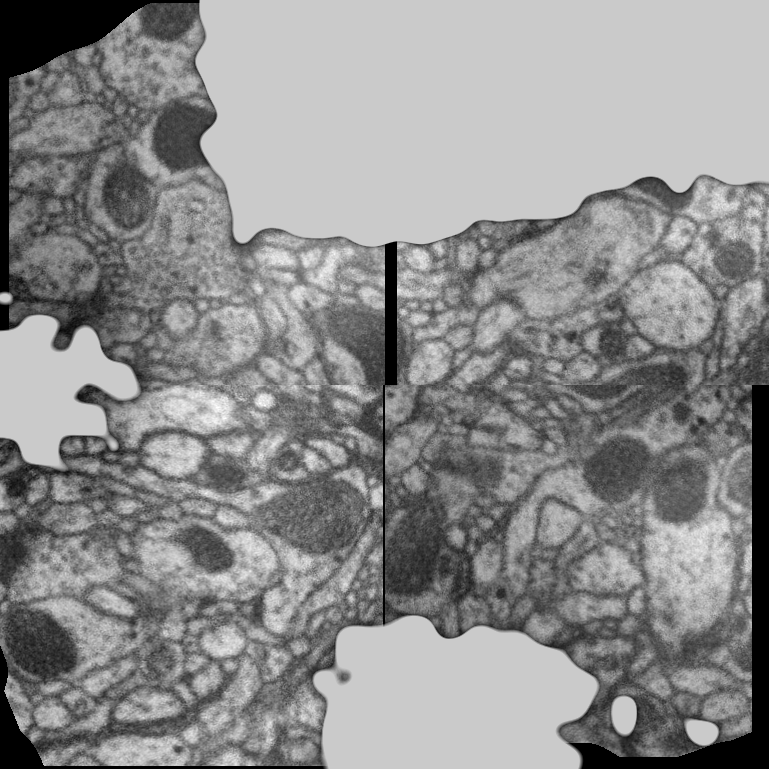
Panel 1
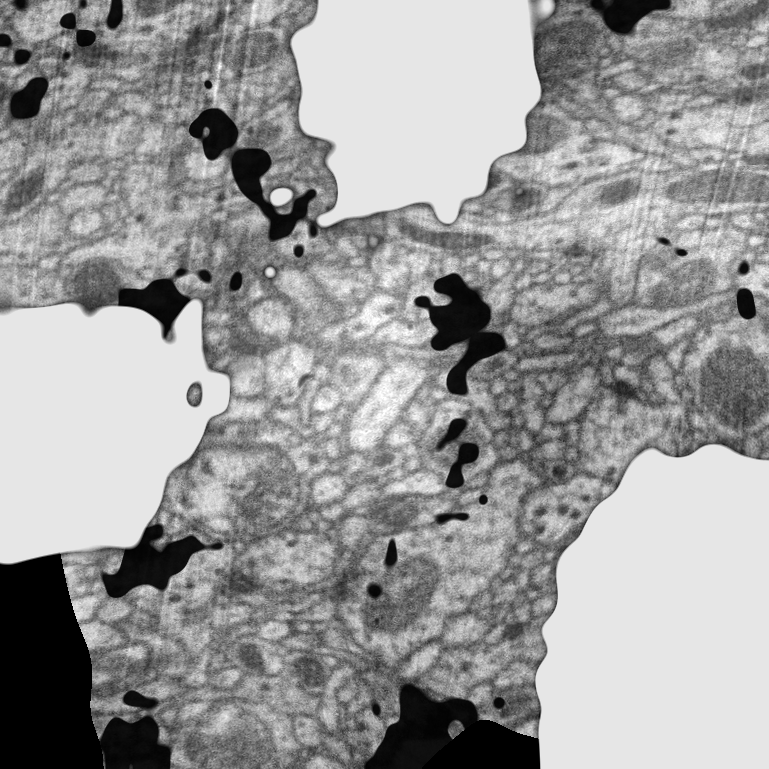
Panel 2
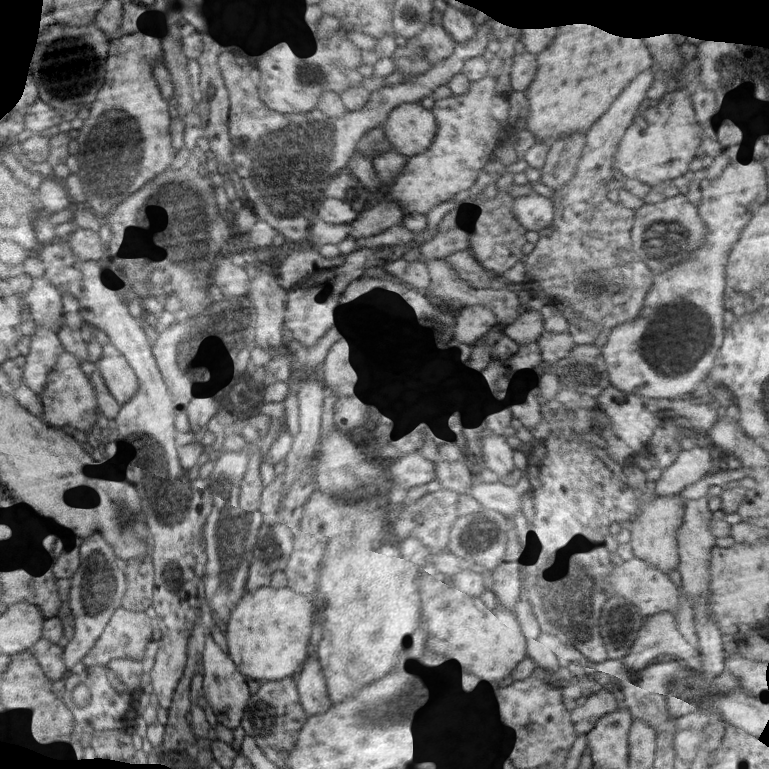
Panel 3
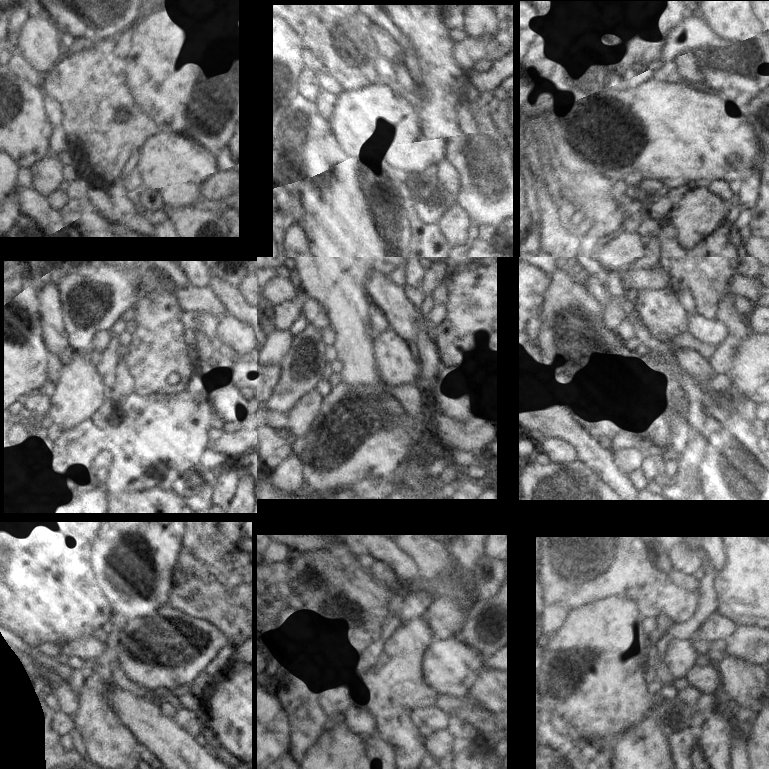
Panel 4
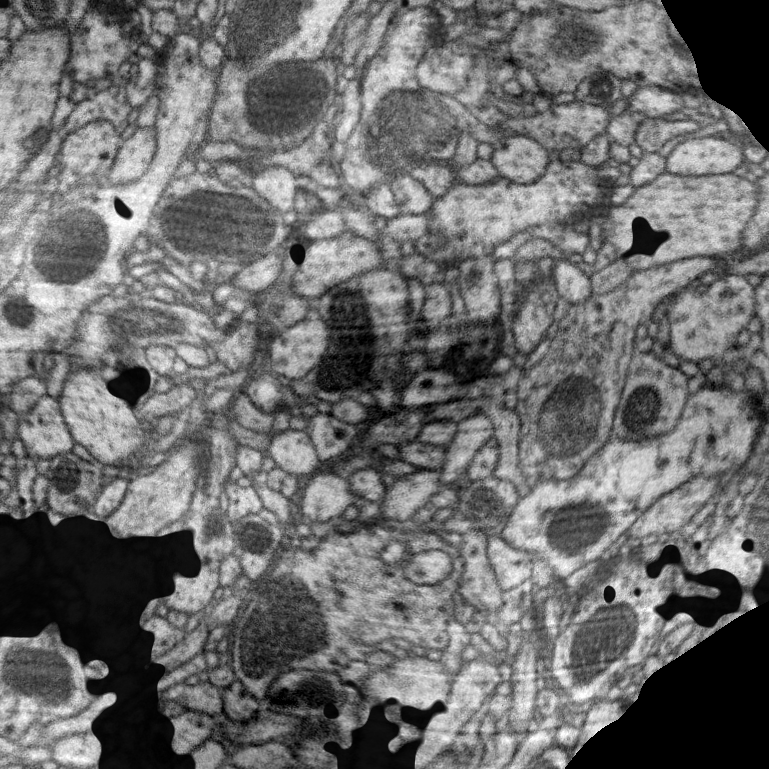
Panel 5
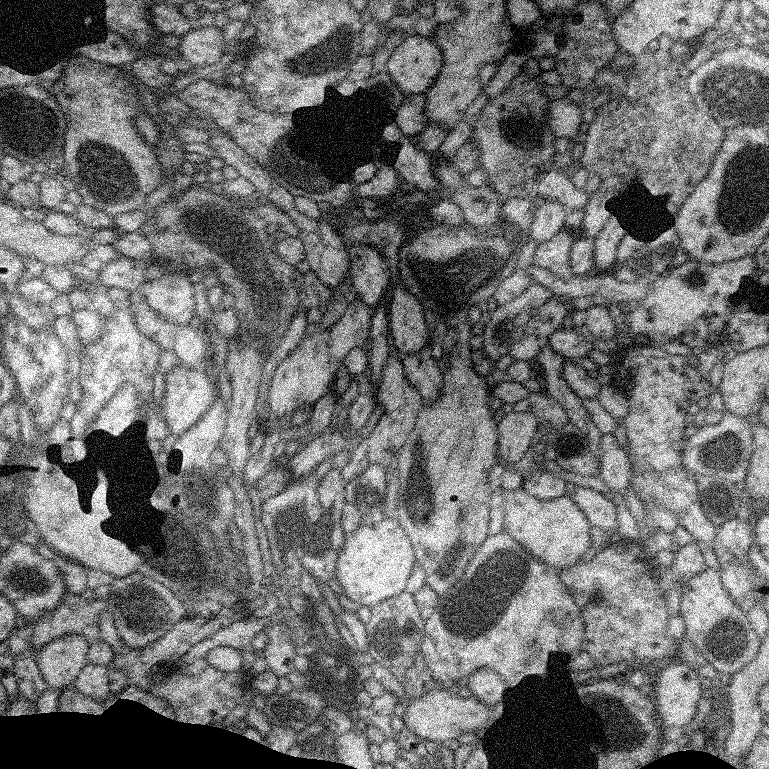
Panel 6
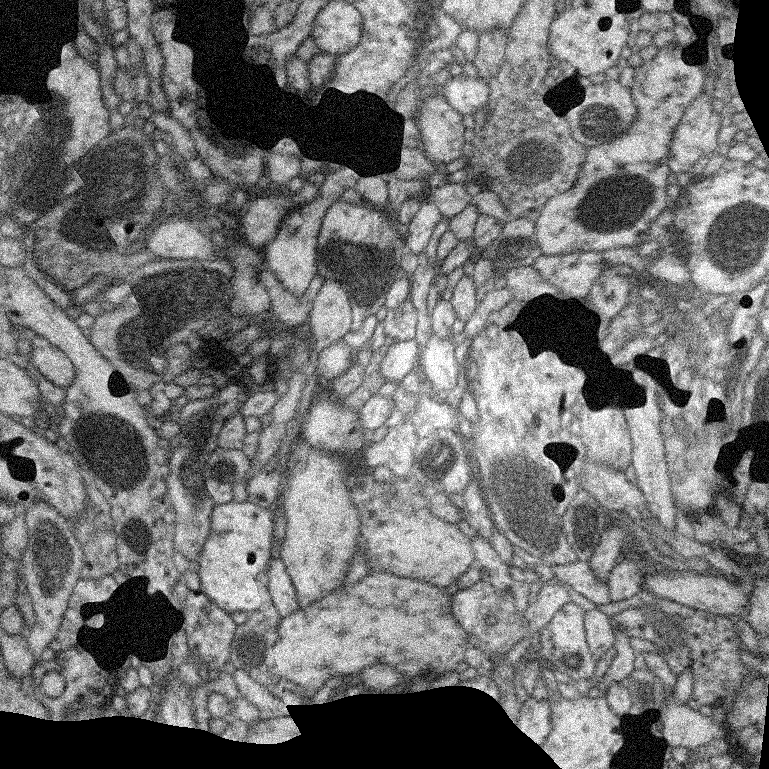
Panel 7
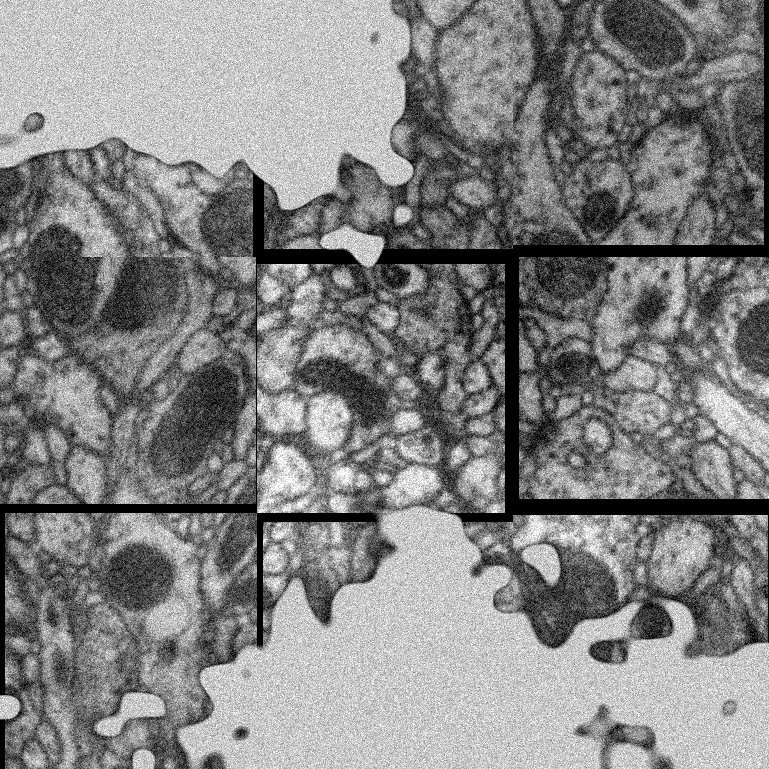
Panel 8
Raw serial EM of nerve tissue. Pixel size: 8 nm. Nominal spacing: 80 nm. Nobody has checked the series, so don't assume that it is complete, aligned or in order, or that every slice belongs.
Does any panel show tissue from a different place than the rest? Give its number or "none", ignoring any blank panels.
2

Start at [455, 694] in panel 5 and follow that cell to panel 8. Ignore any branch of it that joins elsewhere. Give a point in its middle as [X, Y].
[712, 465]

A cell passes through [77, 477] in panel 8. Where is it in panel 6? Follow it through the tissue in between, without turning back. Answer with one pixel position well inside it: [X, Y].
[185, 402]

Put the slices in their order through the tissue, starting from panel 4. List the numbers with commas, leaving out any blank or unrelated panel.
4, 6, 1, 3, 7, 5, 8

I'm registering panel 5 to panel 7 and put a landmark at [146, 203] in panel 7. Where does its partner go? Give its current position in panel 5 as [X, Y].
[289, 142]

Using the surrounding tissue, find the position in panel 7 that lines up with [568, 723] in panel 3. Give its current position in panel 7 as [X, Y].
[525, 616]

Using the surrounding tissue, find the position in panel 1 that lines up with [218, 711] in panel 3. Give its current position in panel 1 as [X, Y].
[767, 305]

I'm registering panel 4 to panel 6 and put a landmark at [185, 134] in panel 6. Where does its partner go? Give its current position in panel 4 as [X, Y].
[689, 558]

